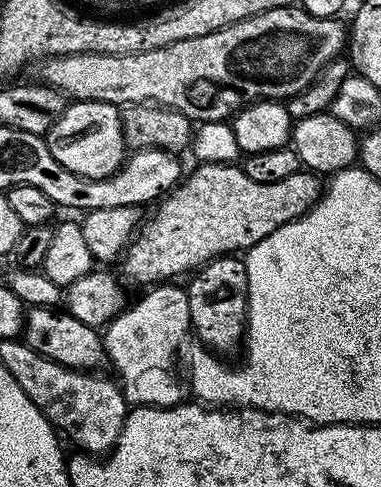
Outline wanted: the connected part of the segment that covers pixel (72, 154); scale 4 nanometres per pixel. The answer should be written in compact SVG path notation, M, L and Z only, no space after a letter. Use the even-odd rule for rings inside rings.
M72 100L63 114L51 124L45 140L53 159L61 167L69 167L73 175L89 179L111 177L123 166L129 153L127 140L123 138L123 118L120 106L100 101Z

